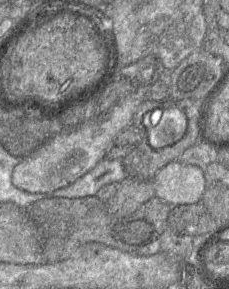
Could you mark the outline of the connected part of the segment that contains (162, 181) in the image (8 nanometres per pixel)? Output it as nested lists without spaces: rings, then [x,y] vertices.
[[[179,160],[160,169],[152,183],[155,196],[172,206],[200,202],[207,188],[204,169]]]

